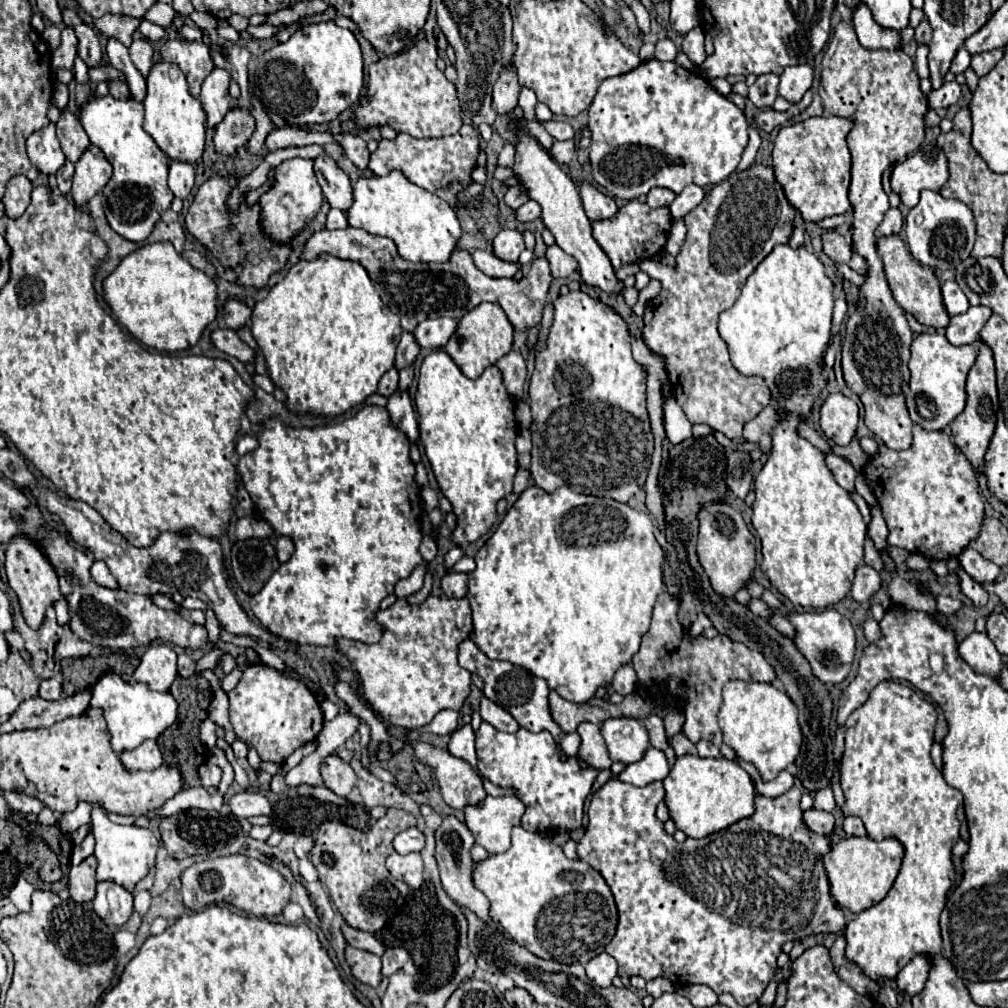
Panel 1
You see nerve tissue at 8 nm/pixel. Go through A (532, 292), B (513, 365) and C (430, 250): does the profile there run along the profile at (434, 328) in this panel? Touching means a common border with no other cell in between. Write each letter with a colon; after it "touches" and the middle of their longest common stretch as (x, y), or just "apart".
A: touches (434, 318)
B: apart
C: apart

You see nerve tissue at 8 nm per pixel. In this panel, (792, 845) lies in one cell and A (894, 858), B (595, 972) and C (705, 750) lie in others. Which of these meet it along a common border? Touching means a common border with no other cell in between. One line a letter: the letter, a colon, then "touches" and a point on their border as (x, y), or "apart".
A: touches (827, 882)
B: touches (613, 959)
C: apart

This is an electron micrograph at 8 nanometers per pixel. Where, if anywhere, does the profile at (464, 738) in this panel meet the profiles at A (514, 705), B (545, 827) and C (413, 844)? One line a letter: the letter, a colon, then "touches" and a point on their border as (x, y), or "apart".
A: apart
B: touches (476, 754)
C: apart

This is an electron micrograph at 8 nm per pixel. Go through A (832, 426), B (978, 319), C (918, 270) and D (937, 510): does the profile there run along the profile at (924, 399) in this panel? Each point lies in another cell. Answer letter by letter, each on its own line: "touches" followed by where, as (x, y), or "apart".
A: apart
B: touches (953, 344)
C: touches (935, 329)
D: touches (928, 429)

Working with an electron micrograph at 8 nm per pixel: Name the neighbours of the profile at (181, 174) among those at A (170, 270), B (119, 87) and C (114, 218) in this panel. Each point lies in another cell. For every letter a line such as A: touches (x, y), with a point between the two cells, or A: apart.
A: apart
B: apart
C: touches (167, 180)

